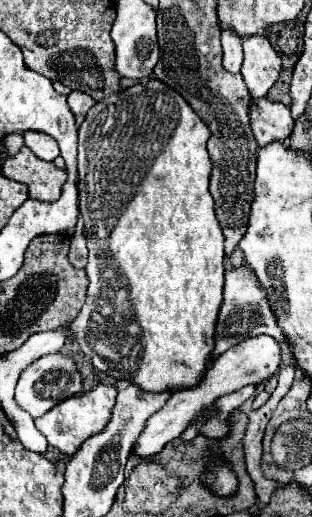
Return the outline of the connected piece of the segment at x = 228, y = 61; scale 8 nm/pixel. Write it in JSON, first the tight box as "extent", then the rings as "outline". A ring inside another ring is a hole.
{"extent":[221,26,243,74],"outline":[[[231,26],[223,28],[221,46],[223,46],[223,68],[237,74],[241,70],[243,50],[241,50],[241,38]]]}

